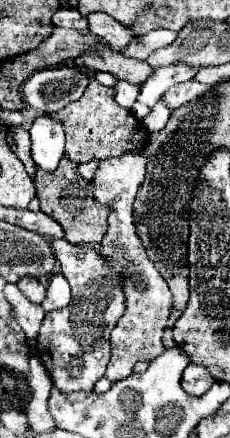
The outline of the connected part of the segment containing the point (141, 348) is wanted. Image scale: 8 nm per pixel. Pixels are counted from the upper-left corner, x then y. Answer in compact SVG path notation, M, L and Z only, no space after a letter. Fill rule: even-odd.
M135 148L133 152L125 152L117 158L101 160L99 170L93 176L95 198L111 206L109 232L103 238L101 256L113 260L115 268L121 272L123 286L125 286L125 302L127 302L125 314L119 318L117 326L113 328L109 336L113 354L111 354L105 376L111 382L119 382L127 378L139 360L151 362L161 352L165 352L161 338L163 338L163 330L171 314L171 290L167 282L163 280L163 276L157 272L157 268L153 266L153 262L147 258L145 248L141 246L141 240L135 234L135 224L133 224L133 214L131 214L135 194L145 178L145 168L147 168L145 150Z

